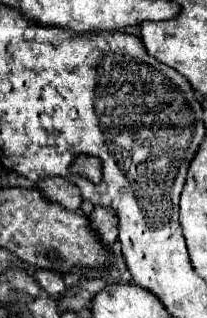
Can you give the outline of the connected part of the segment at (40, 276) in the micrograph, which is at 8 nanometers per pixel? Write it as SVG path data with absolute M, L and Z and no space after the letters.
M36 271L36 279L38 279L40 287L42 287L50 297L54 297L54 299L60 299L60 297L64 295L64 291L66 291L62 277L56 275L56 273L50 273L50 271Z

